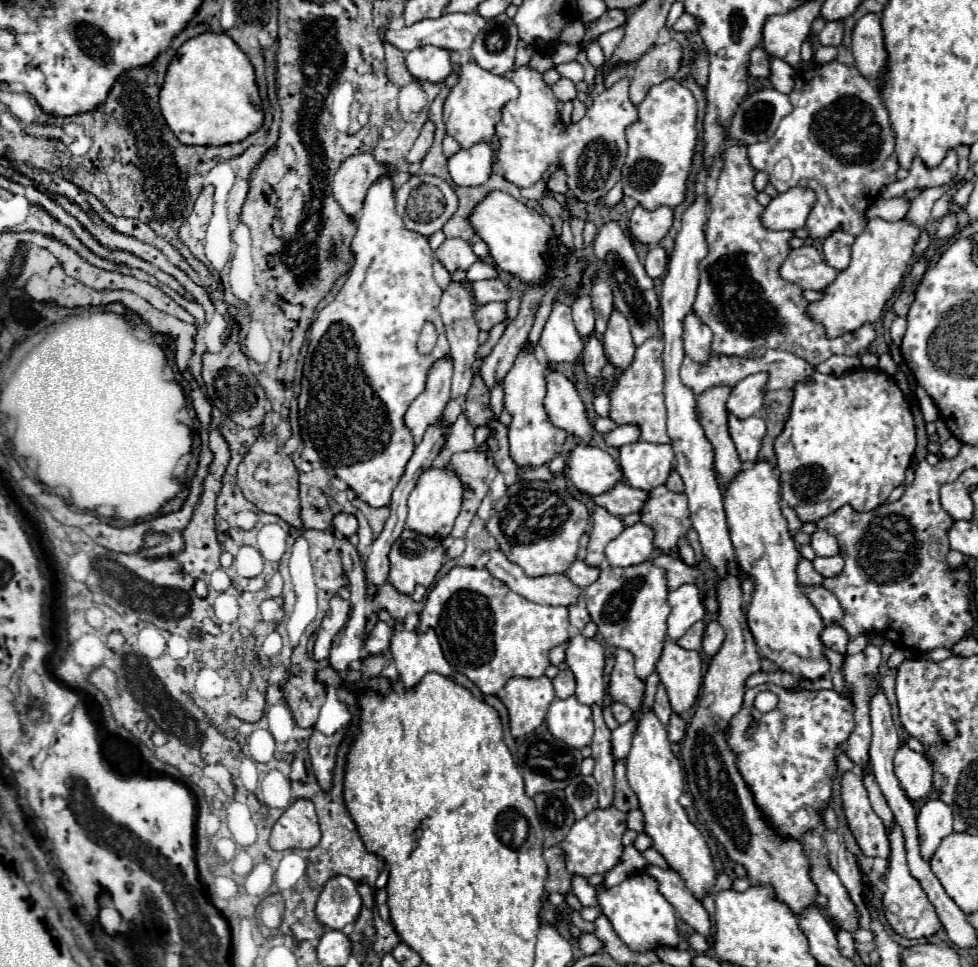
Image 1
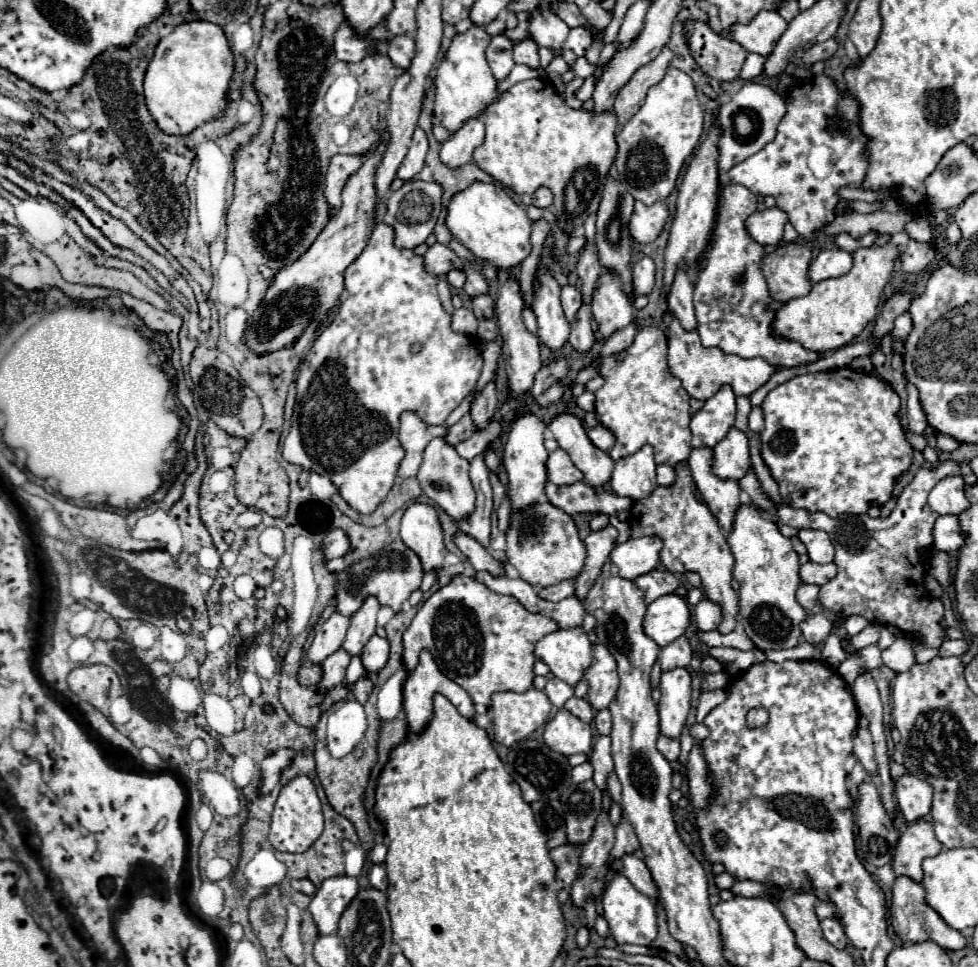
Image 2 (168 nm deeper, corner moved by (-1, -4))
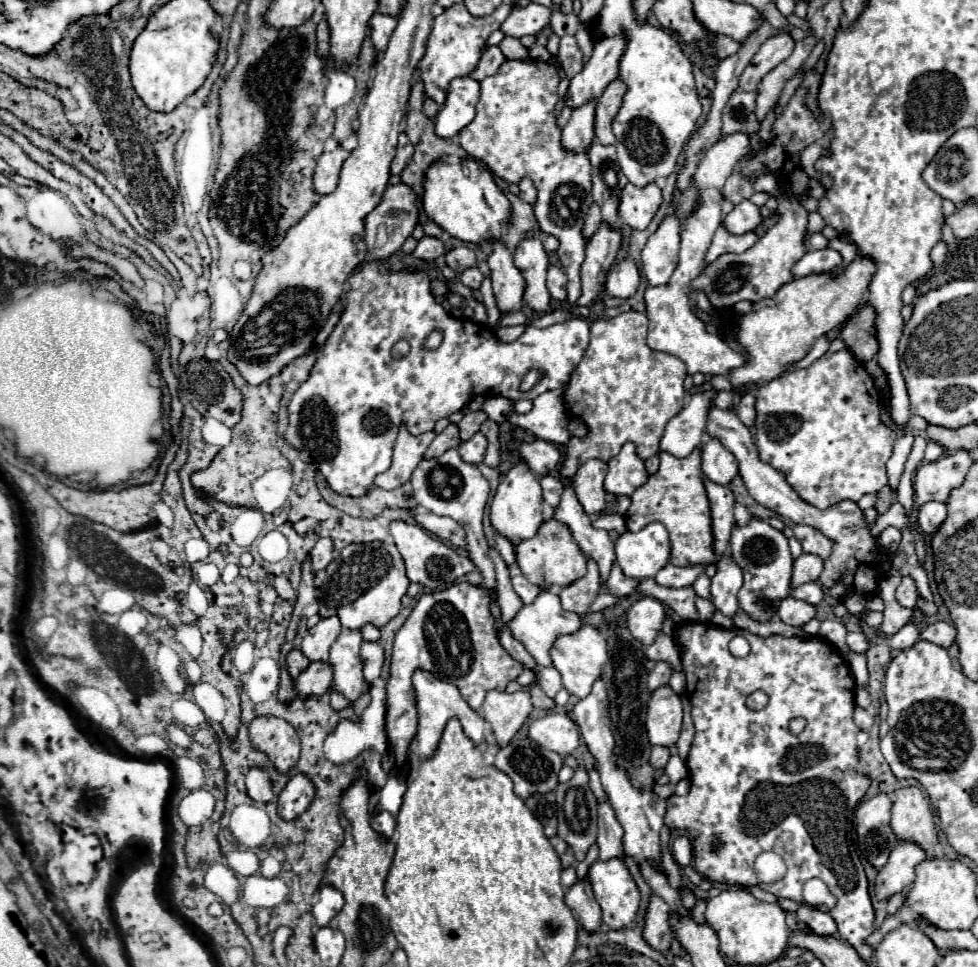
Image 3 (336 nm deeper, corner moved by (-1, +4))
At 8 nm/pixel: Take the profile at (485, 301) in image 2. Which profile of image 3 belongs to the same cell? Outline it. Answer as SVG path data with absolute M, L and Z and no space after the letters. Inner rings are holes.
M471 267L471 269L465 269L461 275L459 275L461 283L467 285L469 289L479 289L481 281L483 281L483 273L477 269L477 267Z

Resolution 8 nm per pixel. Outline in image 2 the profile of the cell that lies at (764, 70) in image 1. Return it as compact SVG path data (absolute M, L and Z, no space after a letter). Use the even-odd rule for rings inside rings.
M695 21L689 25L689 45L695 61L719 81L735 81L747 59L747 51L735 41L711 31L707 23Z

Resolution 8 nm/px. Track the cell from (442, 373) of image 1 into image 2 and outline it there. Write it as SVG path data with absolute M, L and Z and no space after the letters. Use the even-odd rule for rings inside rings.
M407 411L401 415L401 427L399 427L399 441L405 447L405 459L401 461L399 467L399 477L407 479L411 475L417 475L417 469L421 465L423 459L423 451L429 445L429 441L433 437L439 437L447 433L445 427L437 427L437 425L427 425L419 413L415 411Z

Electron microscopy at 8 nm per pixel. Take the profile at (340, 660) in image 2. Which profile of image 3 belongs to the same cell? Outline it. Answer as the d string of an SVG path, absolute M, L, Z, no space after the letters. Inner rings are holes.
M311 663L303 673L295 677L297 697L319 697L331 687L331 667L329 663Z

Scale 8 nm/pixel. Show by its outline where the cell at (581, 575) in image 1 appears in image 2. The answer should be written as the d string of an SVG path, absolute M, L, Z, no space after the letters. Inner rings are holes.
M561 581L557 585L549 585L549 587L543 587L539 589L539 595L547 601L561 601L565 597L571 597L575 593L575 581Z

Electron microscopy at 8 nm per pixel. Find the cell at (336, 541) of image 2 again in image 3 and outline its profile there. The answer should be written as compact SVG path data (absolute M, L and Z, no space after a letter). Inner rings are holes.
M329 537L317 539L315 547L309 551L309 557L311 557L313 573L325 569L331 563L331 559L333 559L333 541Z

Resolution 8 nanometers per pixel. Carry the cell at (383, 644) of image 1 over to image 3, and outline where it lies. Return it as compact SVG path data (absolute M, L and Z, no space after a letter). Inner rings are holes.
M363 643L361 665L363 665L363 677L371 685L379 677L383 667L383 647L379 643Z

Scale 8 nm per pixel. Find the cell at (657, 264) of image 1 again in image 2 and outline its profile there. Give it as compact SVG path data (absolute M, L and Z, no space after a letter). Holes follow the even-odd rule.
M643 257L633 265L635 295L649 295L655 285L655 263L651 257Z

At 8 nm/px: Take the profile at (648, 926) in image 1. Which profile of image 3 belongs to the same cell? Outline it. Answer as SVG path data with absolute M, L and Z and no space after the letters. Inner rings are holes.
M613 857L607 861L597 859L589 871L587 871L593 895L597 899L597 903L601 905L603 911L603 923L609 925L609 929L623 929L623 927L631 927L635 923L635 915L637 915L637 907L639 907L639 889L631 877L631 873L627 871L627 867L623 865L621 859Z

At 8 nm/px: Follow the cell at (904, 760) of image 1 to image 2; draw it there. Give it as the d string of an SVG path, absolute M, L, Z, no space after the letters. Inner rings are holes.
M905 773L895 781L895 797L899 803L901 815L905 817L907 823L911 823L929 815L933 785L911 773Z

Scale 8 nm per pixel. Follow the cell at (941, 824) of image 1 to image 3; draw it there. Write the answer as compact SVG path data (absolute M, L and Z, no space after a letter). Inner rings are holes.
M899 841L891 851L891 857L883 869L879 869L875 879L875 897L889 899L895 893L905 891L915 879L915 867L925 859L919 845L909 841Z

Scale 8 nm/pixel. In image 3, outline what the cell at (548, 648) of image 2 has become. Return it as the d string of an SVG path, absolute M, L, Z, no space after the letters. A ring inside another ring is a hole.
M543 591L535 597L535 601L531 605L523 605L517 615L511 619L509 623L509 631L513 635L513 639L517 639L519 643L523 643L523 647L533 655L533 659L537 661L537 665L541 667L549 667L551 659L549 659L549 651L551 645L555 643L557 637L561 635L569 635L575 633L581 627L581 617L577 613L569 613L561 607L559 597L553 591Z

